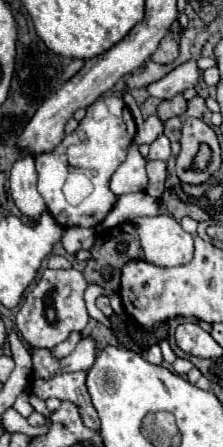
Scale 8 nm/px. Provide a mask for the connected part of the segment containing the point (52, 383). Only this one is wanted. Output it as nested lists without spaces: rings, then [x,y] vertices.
[[[87,372],[60,373],[54,375],[52,379],[34,379],[32,381],[32,391],[40,397],[40,399],[48,399],[48,397],[58,397],[60,401],[72,401],[74,405],[78,405],[82,421],[86,427],[90,429],[100,429],[100,419],[98,413],[92,405],[90,393],[86,387]]]

